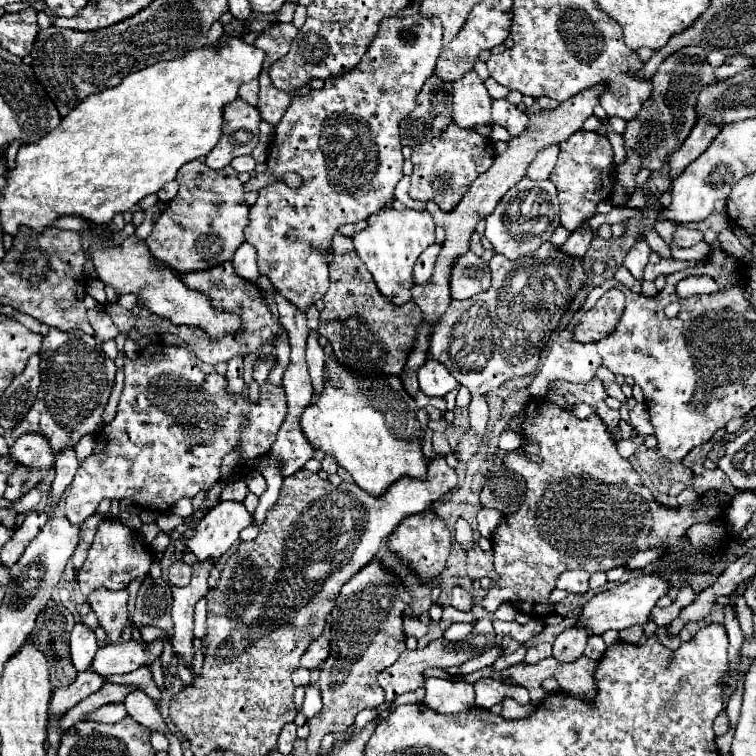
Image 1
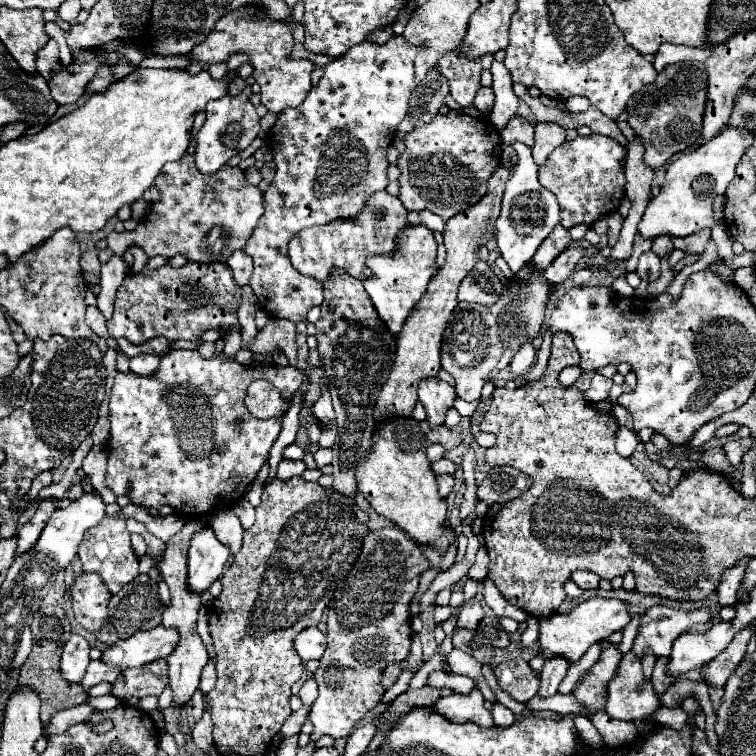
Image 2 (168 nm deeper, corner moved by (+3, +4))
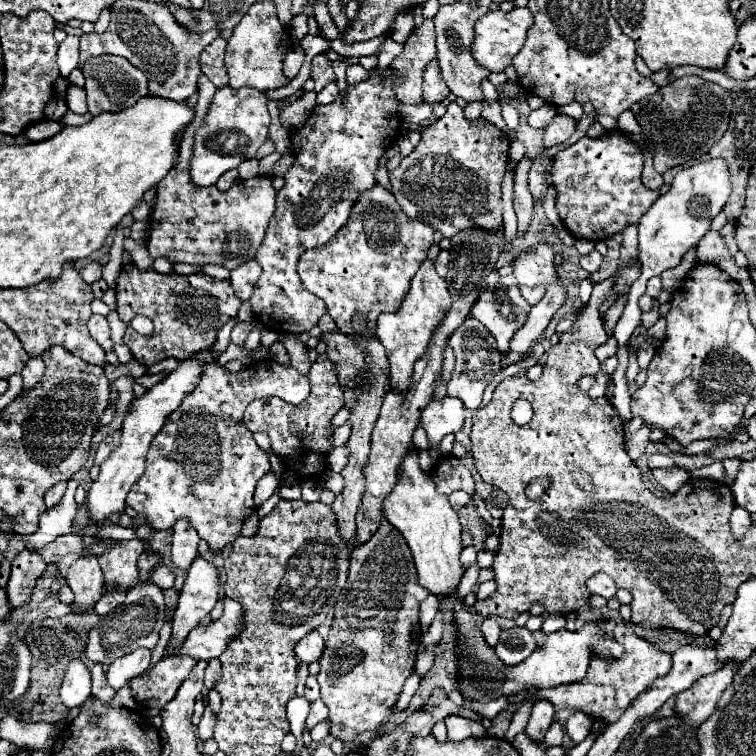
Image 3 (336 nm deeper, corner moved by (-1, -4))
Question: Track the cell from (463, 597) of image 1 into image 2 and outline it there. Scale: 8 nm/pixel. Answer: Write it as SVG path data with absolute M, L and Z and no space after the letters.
M471 598L471 600L467 600L467 602L461 606L457 626L459 626L459 628L469 628L469 630L475 630L481 618L483 618L483 608L481 608L479 600Z

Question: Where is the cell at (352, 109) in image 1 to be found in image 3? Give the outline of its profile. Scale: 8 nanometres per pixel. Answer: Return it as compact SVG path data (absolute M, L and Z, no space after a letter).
M389 68L385 70L385 78L379 78L377 70L371 70L369 80L359 82L355 86L347 86L349 90L345 100L335 98L335 102L327 106L315 106L307 122L293 132L291 142L295 152L295 164L285 174L285 186L277 194L277 210L269 222L261 248L257 250L255 260L261 264L263 274L259 276L253 296L249 298L253 314L267 330L301 334L311 330L325 314L325 302L303 286L297 274L297 260L303 252L319 244L327 244L337 234L337 230L347 222L349 212L357 202L357 196L361 196L363 190L373 188L377 162L387 150L387 146L397 140L397 134L401 130L401 118L397 114L399 100L393 98L393 86L397 84L397 80L399 78Z

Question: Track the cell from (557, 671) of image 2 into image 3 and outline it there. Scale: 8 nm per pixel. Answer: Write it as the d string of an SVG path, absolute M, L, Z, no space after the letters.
M535 702L533 712L531 712L531 718L529 718L529 724L527 724L527 730L525 730L525 734L529 736L531 742L535 742L535 744L541 744L543 742L545 732L551 726L553 712L555 710L553 710L553 706L549 702Z

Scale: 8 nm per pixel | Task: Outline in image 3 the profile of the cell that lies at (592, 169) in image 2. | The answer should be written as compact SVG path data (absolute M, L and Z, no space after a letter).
M619 128L607 130L599 138L583 136L573 146L557 152L549 180L557 192L555 206L563 226L575 238L597 242L637 224L645 210L659 198L657 190L641 184L641 172L643 152Z

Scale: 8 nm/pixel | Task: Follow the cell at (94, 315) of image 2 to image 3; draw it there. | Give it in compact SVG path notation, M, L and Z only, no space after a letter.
M93 314L91 320L87 322L87 328L89 328L93 340L95 340L105 352L113 350L113 342L111 342L111 338L109 338L109 322L107 322L105 316Z

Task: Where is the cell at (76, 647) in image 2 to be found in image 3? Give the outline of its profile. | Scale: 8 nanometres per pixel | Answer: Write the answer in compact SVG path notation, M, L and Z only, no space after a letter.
M71 660L59 696L67 708L81 706L91 696L91 674L83 660Z

